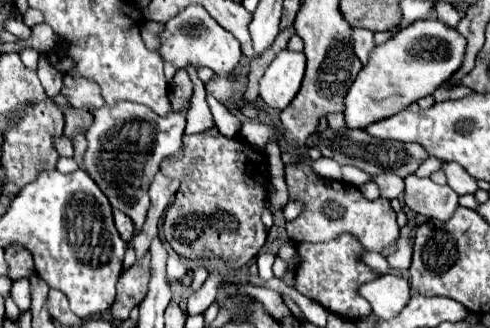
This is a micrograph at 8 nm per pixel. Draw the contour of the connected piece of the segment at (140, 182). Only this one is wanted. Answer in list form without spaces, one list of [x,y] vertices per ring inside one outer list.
[[[121,101],[113,107],[105,105],[95,111],[95,121],[87,131],[89,149],[85,155],[85,167],[89,177],[99,185],[99,189],[107,195],[109,203],[127,213],[137,227],[143,225],[149,195],[147,189],[159,171],[159,163],[163,157],[173,155],[181,147],[183,131],[185,131],[187,107],[171,113],[169,117],[159,117],[149,107]]]

